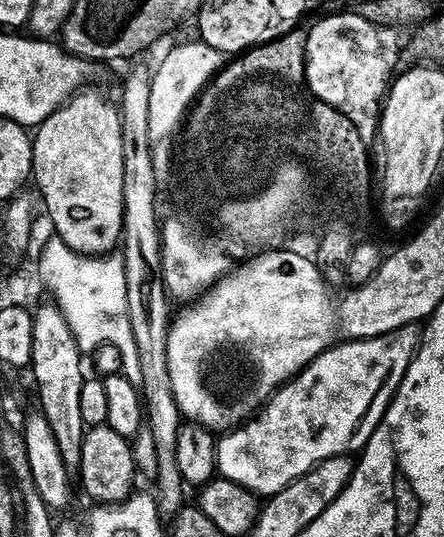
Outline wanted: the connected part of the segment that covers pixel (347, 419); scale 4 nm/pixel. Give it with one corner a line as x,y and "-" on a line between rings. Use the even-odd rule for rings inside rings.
407,323
393,331
369,339
350,339
314,356
243,423
225,430
216,440
216,468
223,478
236,482
257,497
269,497
295,479
303,477
313,466
326,458
356,453
374,433
384,408
392,402
396,386
402,381
416,349
420,345
421,328

